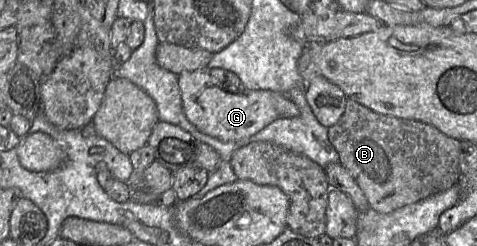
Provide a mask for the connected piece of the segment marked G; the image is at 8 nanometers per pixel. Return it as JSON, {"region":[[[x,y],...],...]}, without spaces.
{"region":[[[206,68],[194,71],[183,71],[178,74],[178,85],[181,92],[183,110],[187,119],[204,134],[222,141],[244,140],[262,130],[279,116],[276,111],[275,98],[284,96],[271,90],[252,90],[245,88],[241,91],[229,91],[214,79]]]}

